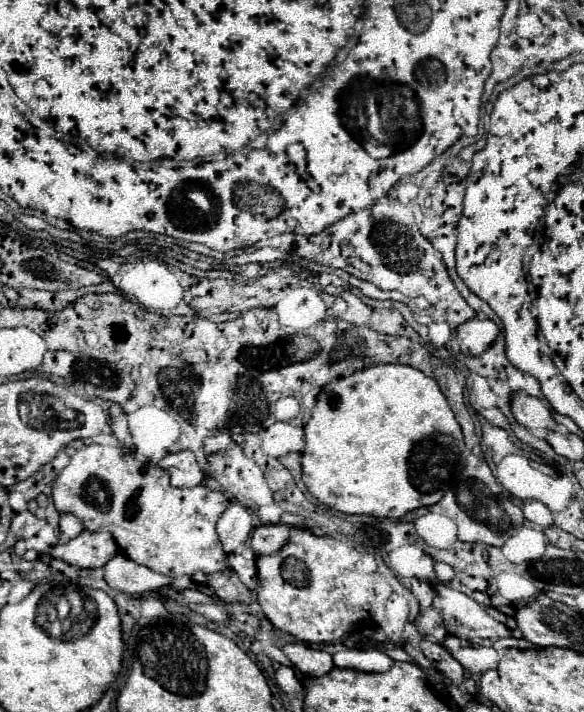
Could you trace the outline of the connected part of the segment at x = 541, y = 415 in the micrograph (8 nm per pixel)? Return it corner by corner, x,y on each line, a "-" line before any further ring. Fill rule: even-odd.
512,391
510,393
510,413
518,423
522,423
528,429
540,427
540,429
552,429
554,423
550,419
548,407
534,395

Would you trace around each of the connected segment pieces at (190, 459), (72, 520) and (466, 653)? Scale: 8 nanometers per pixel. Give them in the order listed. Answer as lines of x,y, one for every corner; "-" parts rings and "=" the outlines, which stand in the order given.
180,451
166,455
158,465
162,465
172,475
172,483
180,489
198,487
206,483
206,475
194,451
=
60,513
60,533
66,537
66,539
70,539
70,537
74,537
74,535
78,535
80,533
80,529
82,529
82,521
76,517
76,515
70,515
70,513
=
462,647
458,651
450,651
454,659
458,659
466,669
484,673
488,669
496,669
500,665
500,655
494,647

